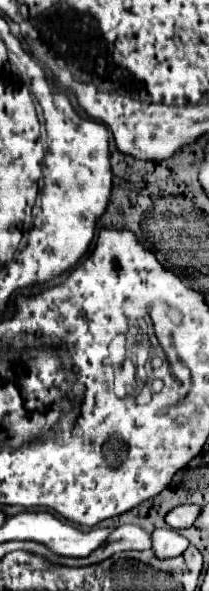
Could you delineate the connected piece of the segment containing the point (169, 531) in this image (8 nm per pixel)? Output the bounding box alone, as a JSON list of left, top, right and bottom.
[153,528,189,558]

